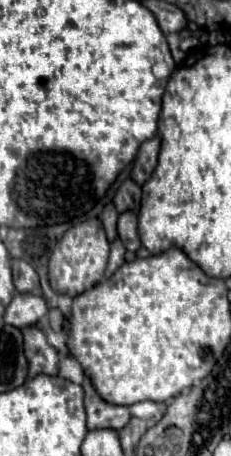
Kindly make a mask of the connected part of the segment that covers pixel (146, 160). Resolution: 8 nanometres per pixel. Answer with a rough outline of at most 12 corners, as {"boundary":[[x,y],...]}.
{"boundary":[[155,135],[139,147],[131,177],[145,183],[159,155],[161,139]]}

